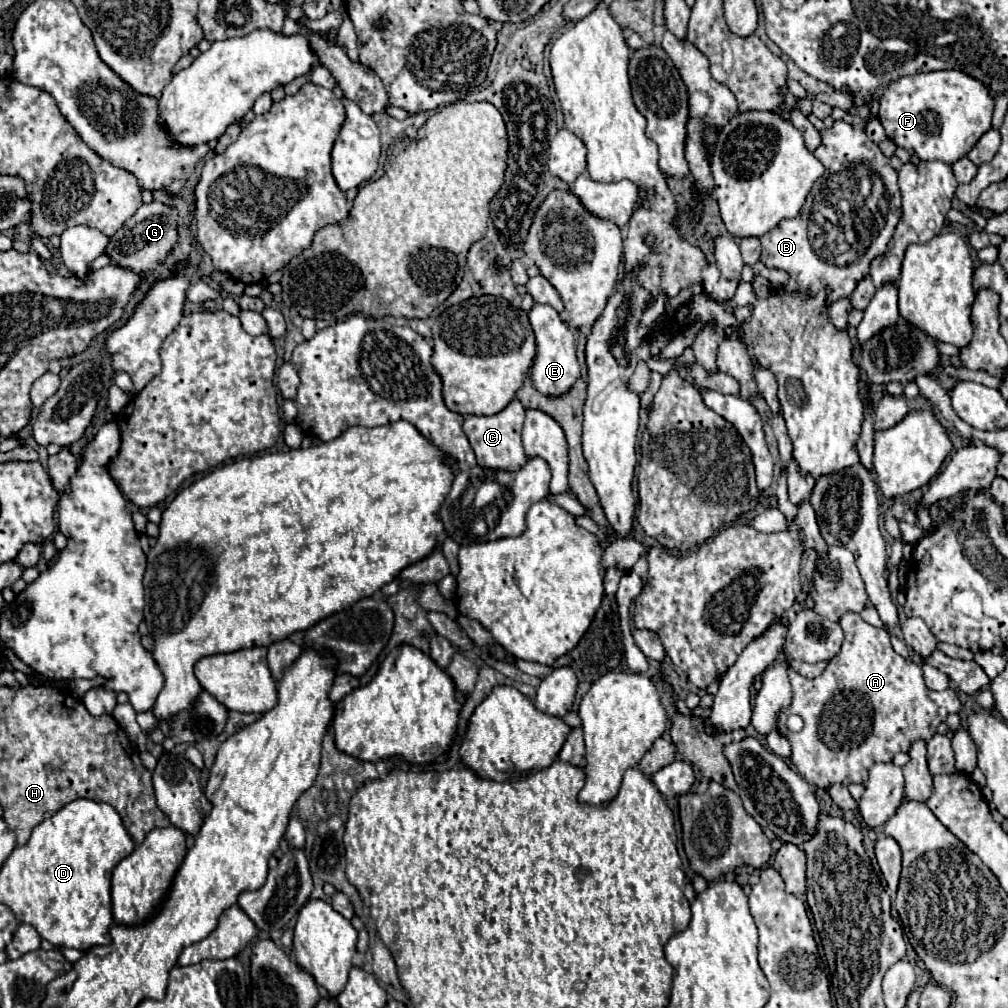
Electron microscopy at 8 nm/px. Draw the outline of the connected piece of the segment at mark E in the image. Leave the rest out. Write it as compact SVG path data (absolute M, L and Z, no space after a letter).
M535 304L527 316L533 326L535 340L537 340L537 356L533 360L533 384L539 392L543 392L547 396L561 396L579 378L579 362L575 356L575 338L569 332L567 324L559 318L557 310L551 308L549 304Z

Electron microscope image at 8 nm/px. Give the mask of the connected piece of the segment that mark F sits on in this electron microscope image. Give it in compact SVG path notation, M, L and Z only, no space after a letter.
M937 70L901 76L883 90L879 120L887 138L921 160L957 162L991 128L995 94L963 70Z

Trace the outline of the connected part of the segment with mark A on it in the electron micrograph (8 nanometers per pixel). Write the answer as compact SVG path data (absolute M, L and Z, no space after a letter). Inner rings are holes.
M847 612L839 620L839 624L845 634L843 646L841 646L839 654L829 660L825 672L819 678L807 680L789 668L789 678L793 684L793 702L779 716L779 722L777 722L777 730L791 742L793 752L791 752L789 760L791 760L793 768L809 784L815 784L819 788L829 788L835 782L845 784L845 786L849 786L853 782L865 782L867 770L875 762L891 762L897 752L907 752L909 744L913 740L919 740L919 738L929 740L935 734L937 726L941 722L945 722L947 714L959 712L959 708L961 708L961 702L959 702L955 690L947 688L947 690L935 692L935 690L927 688L921 666L899 656L893 650L885 628L869 626L855 612ZM791 714L799 714L803 718L805 726L801 732L787 730L785 722L787 722L787 716L791 716Z

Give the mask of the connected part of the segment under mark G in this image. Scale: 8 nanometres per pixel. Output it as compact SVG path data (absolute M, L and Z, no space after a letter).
M151 202L143 204L111 238L105 248L105 254L111 258L111 264L119 268L129 268L135 274L155 268L159 262L165 260L167 252L177 242L177 210L167 208L165 204Z

